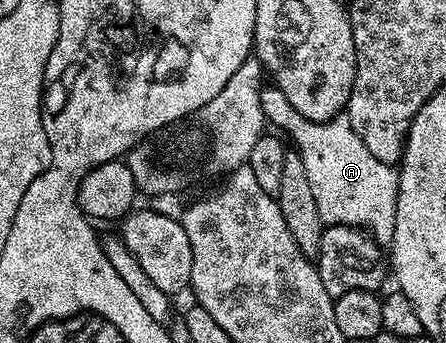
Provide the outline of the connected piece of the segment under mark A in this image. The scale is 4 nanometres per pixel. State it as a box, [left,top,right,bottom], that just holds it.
[260,85,397,247]

